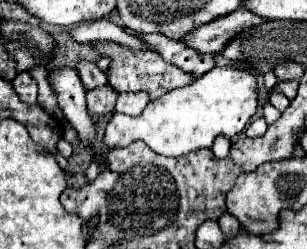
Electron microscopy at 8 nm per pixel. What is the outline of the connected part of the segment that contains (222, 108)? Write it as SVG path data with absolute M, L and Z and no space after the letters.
M214 67L190 85L172 89L150 101L138 117L114 113L104 133L104 145L108 149L118 149L128 147L136 139L146 139L146 143L152 143L154 153L164 157L182 157L190 151L212 147L214 139L220 135L234 139L256 113L256 99L256 79L248 71Z

